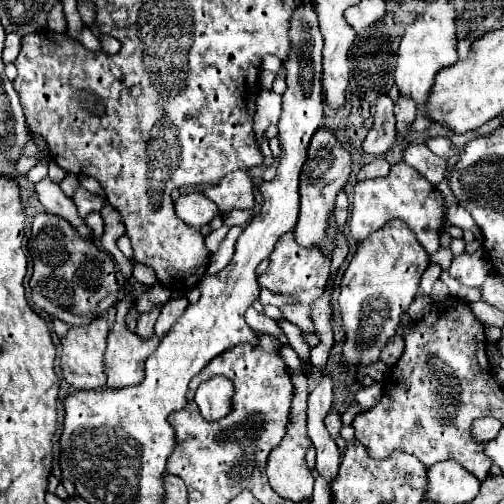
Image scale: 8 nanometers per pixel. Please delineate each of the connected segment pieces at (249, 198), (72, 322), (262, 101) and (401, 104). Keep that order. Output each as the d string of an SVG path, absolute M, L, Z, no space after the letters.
M237 170L227 174L217 186L205 188L203 194L213 200L221 214L229 210L253 210L255 196L253 196L253 182L247 176L247 172Z
M37 214L29 238L35 272L31 278L31 300L49 316L69 326L87 326L119 300L115 262L93 240L83 240L67 220L55 214Z
M263 90L261 92L257 98L256 111L253 117L253 131L256 140L262 138L272 123L275 125L278 123L282 112L281 95L273 93L273 91Z
M399 94L399 100L395 104L395 116L397 116L397 132L403 136L407 134L411 122L415 120L415 104L411 104L411 100L407 100L407 96Z

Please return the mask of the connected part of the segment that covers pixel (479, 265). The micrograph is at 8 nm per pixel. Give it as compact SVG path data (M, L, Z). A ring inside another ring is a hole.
M477 250L473 254L463 252L459 256L453 256L449 266L449 276L471 288L479 288L489 274L491 262L487 260L485 250Z

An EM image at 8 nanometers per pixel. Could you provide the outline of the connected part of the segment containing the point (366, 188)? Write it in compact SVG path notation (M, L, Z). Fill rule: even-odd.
M399 162L391 166L391 172L387 178L375 178L357 182L355 196L353 196L353 210L351 210L351 236L361 242L371 232L383 228L389 220L401 218L411 226L421 246L433 254L439 248L439 236L441 236L441 224L443 224L443 198L441 192L427 182L425 176L421 176L415 168L411 168L405 162Z

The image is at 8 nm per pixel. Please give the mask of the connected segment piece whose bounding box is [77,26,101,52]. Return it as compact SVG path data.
M83 26L83 30L81 30L81 34L79 34L79 38L77 38L83 46L87 46L89 50L93 50L93 52L97 52L97 50L101 50L101 44L99 44L99 40L93 36L93 32L87 28L87 26Z

